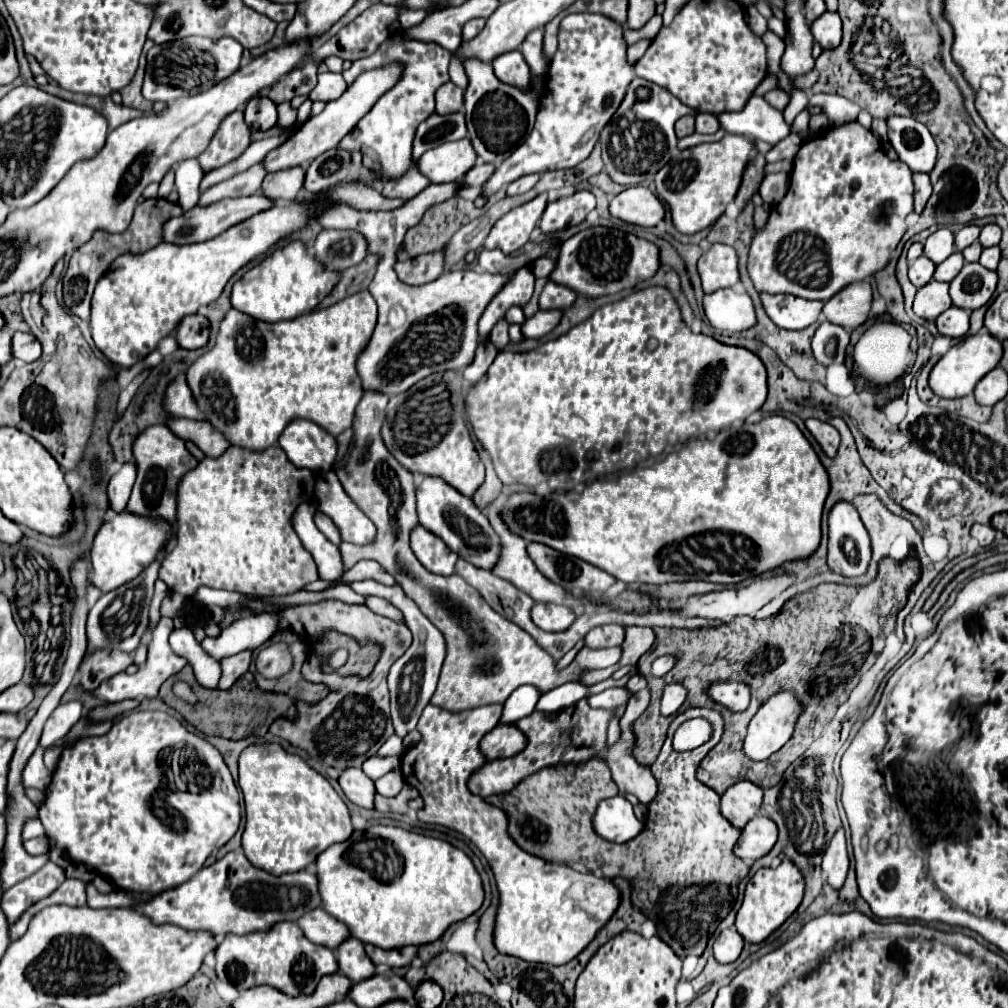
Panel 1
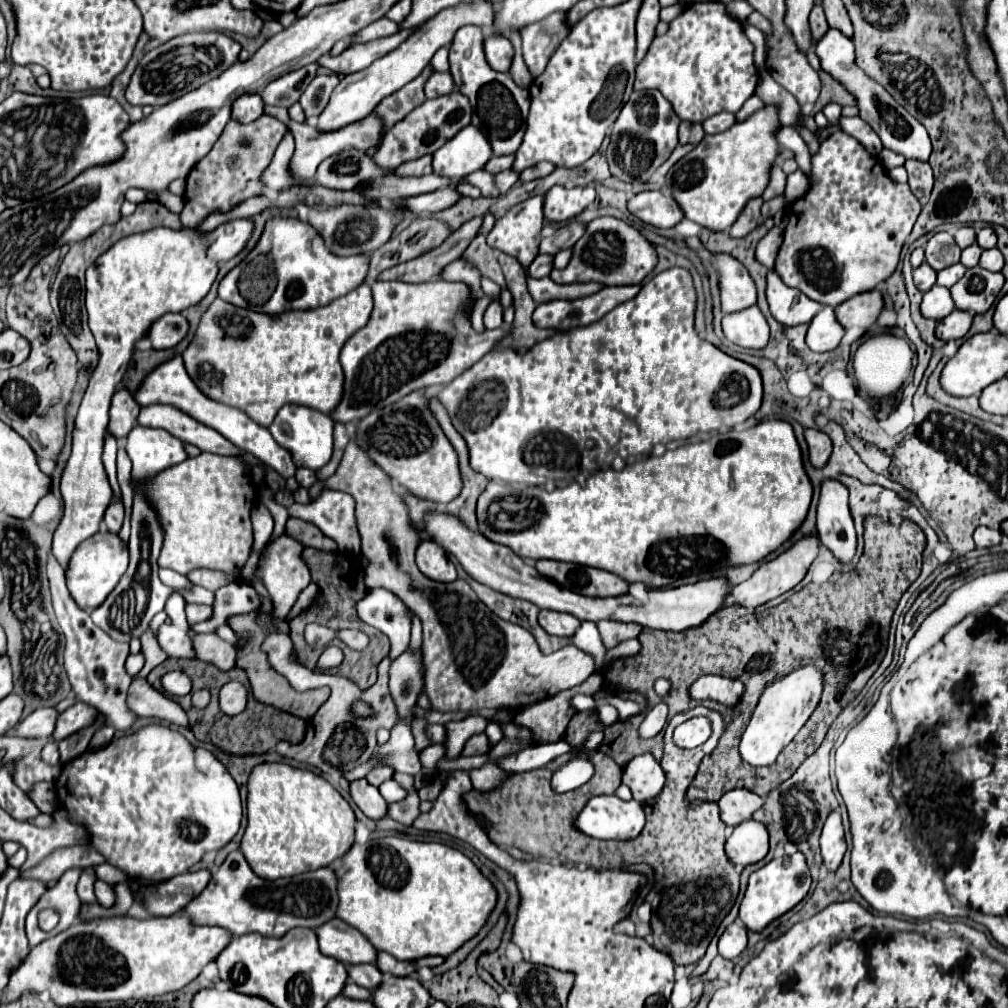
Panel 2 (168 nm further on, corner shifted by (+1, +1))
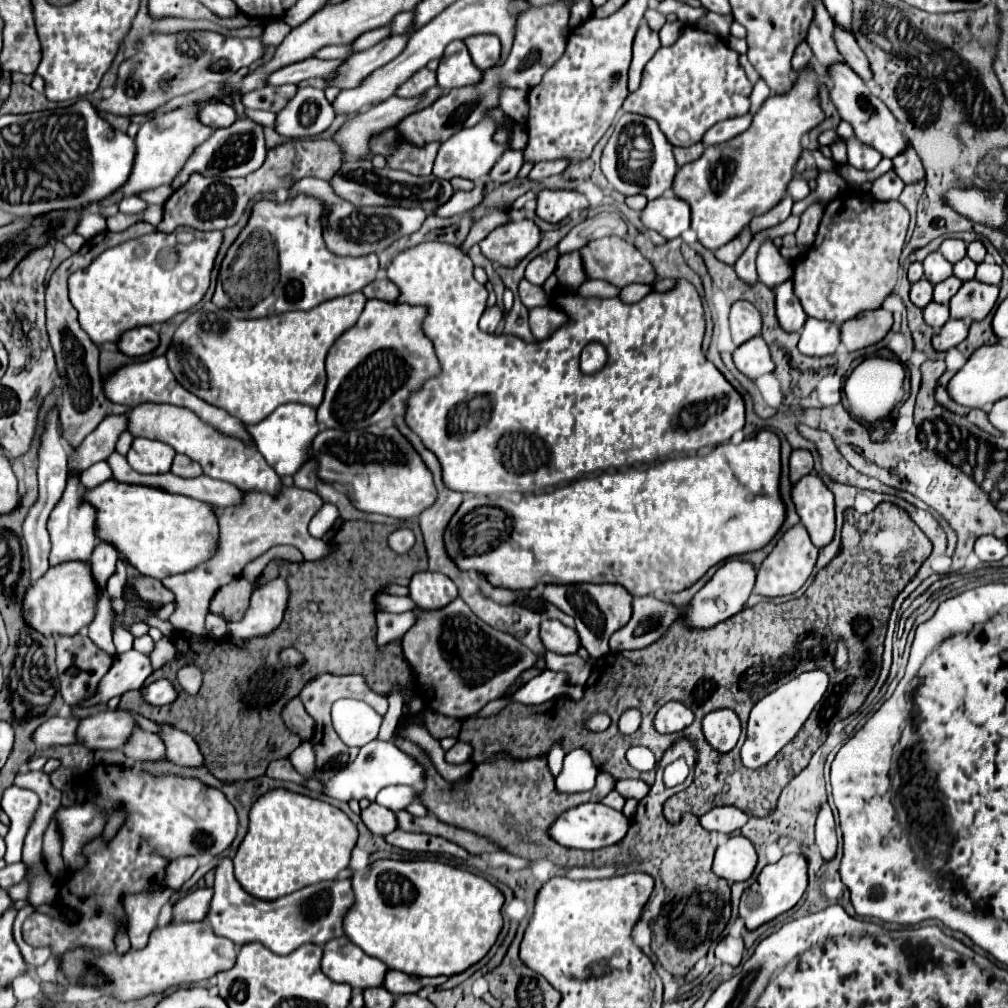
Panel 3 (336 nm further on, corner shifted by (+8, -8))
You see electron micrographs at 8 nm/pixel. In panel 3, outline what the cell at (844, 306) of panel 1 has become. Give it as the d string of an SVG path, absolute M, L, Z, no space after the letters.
M884 308L862 312L852 320L840 324L840 340L846 350L860 350L866 348L886 336L892 326L892 314Z

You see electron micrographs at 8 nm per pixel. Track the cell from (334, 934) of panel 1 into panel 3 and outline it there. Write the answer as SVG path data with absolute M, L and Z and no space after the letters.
M346 936L332 938L324 944L320 966L322 972L332 980L346 982L352 988L360 988L360 990L382 986L384 974L388 970L388 966L384 966L382 960L364 954Z

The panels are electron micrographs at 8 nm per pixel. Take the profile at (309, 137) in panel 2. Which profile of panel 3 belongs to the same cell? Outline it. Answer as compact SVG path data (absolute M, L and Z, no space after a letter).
M432 88L432 90L428 90L428 92L426 92L424 96L420 96L420 98L410 98L410 100L406 100L406 98L392 96L392 98L384 100L384 102L372 106L370 110L358 114L358 116L348 118L348 120L340 126L340 130L332 136L332 142L338 144L338 148L340 148L340 150L344 152L344 156L346 156L346 160L352 160L352 158L354 158L354 160L360 160L360 158L366 156L366 152L370 152L370 140L372 140L372 136L378 136L380 132L396 126L404 116L426 108L426 106L432 104L440 94L442 94L442 88Z

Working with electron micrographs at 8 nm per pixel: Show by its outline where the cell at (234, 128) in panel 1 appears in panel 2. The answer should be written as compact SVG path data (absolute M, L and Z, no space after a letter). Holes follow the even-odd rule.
M267 115L249 125L241 125L235 121L227 123L223 135L217 139L213 149L187 175L183 193L185 207L179 215L183 227L197 227L215 211L231 211L251 197L265 195L265 183L261 181L261 175L269 167L275 147L285 133L287 127L279 119ZM239 139L251 139L251 147L239 147Z

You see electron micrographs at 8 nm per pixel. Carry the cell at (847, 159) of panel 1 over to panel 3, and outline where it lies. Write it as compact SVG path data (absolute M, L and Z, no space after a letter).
M844 192L828 202L816 240L792 266L792 284L804 312L842 324L864 310L880 308L898 280L898 260L910 214L898 200L880 202L868 192Z

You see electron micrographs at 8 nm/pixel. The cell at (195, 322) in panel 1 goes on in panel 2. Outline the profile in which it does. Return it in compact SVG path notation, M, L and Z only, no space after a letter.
M181 313L163 315L147 331L153 349L169 349L177 345L185 335L187 335L187 319Z

